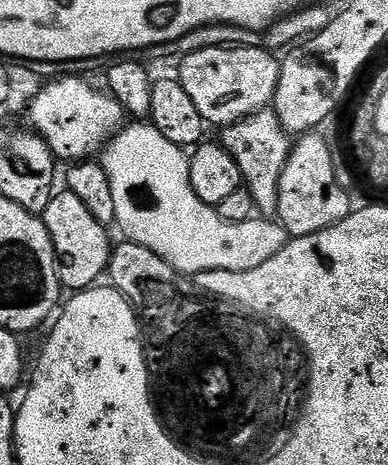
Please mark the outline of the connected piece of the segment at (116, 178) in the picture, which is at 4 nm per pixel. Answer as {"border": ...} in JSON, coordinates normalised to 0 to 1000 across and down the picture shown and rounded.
{"border":[[[348,258],[335,267],[320,269],[260,325],[260,346],[281,378],[281,398],[291,402],[291,439],[302,447],[296,475],[304,492],[317,492],[314,510],[325,518],[363,525],[384,533],[384,542],[405,542],[405,551],[423,555],[472,594],[552,581],[631,585],[673,576],[683,559],[704,559],[704,551],[714,551],[714,542],[740,529],[740,492],[714,473],[680,473],[668,465],[621,482],[570,473],[562,449],[528,439],[513,428],[508,413],[497,413],[485,325],[438,301],[425,301],[425,292],[415,292],[415,284],[405,284],[405,275],[392,271],[387,260]]]}

